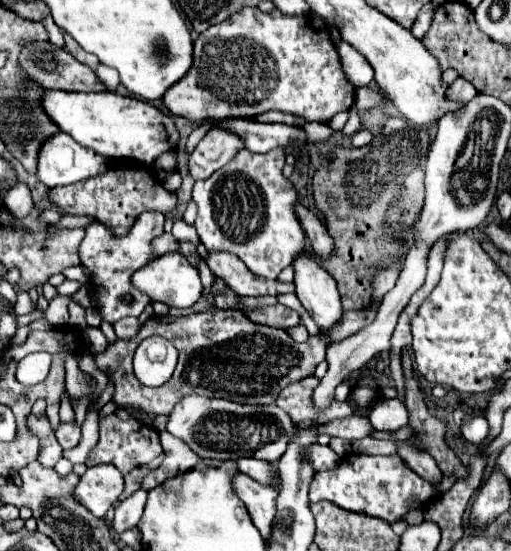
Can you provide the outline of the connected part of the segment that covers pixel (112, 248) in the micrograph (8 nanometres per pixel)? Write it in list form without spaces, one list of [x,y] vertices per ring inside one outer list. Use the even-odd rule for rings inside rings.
[[[158,211],[142,213],[136,219],[136,223],[130,229],[130,233],[124,235],[124,237],[116,237],[100,221],[94,221],[92,225],[86,227],[86,237],[80,243],[78,255],[80,255],[82,265],[86,269],[90,269],[90,273],[94,277],[92,285],[90,285],[90,291],[98,299],[98,311],[100,311],[104,321],[116,323],[118,319],[124,319],[124,317],[140,317],[144,307],[150,303],[150,297],[146,293],[138,291],[132,285],[132,275],[134,275],[134,271],[146,267],[148,263],[152,263],[158,257],[154,253],[154,249],[152,249],[152,239],[160,237],[162,233],[164,233],[164,215],[158,213]],[[124,293],[130,293],[134,297],[134,301],[130,305],[120,301],[120,297]]]

